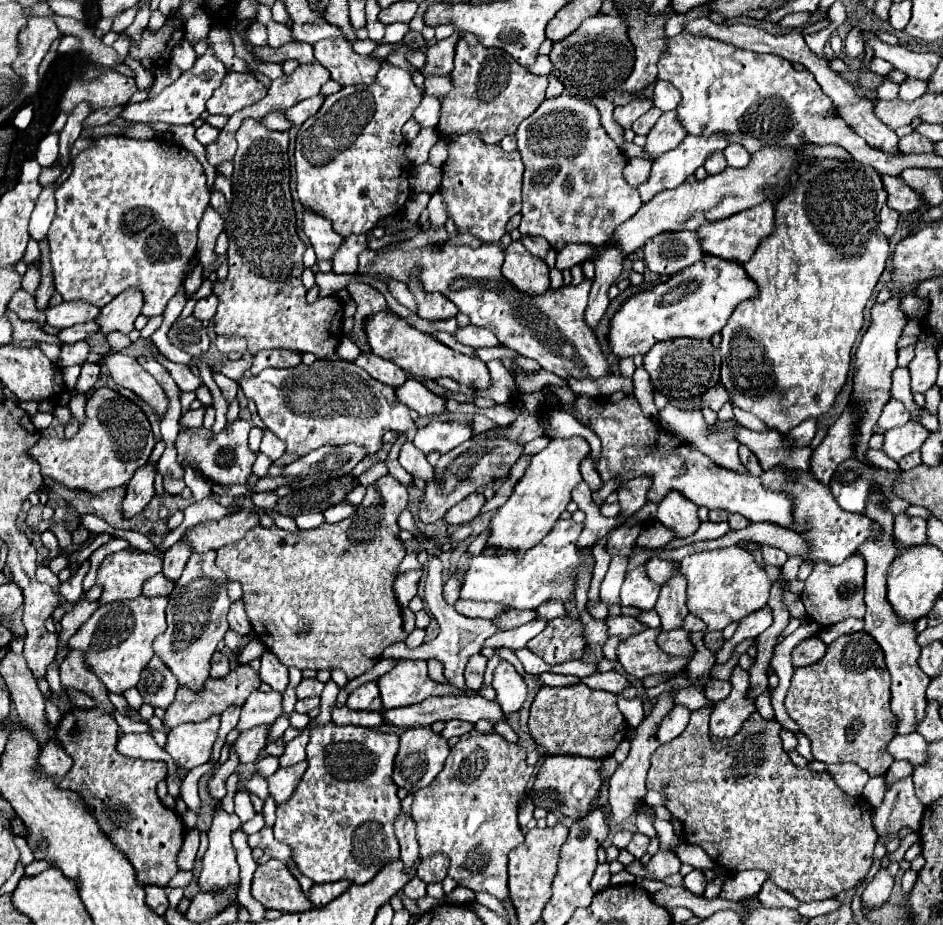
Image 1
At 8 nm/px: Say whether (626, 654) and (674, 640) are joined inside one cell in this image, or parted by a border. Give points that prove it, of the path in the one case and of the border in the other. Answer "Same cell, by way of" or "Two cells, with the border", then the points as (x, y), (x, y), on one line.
Two cells, with the border (662, 629), (660, 634), (658, 634), (658, 638), (656, 638), (656, 644), (661, 648), (661, 651), (672, 656), (691, 657)

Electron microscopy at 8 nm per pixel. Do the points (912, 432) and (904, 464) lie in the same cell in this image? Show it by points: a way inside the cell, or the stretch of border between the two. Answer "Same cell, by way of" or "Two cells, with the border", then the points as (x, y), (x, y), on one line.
Two cells, with the border (898, 462), (906, 455), (920, 450)

